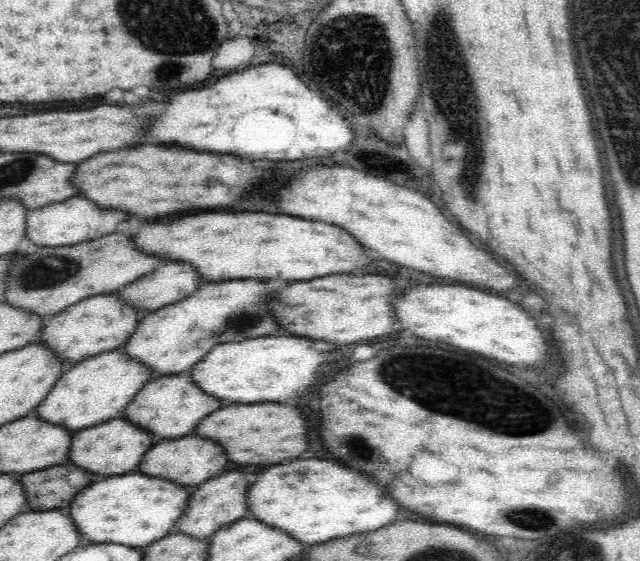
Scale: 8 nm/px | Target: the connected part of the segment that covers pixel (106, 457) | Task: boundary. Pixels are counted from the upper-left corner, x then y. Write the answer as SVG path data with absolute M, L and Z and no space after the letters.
M122 415L119 418L112 418L104 423L74 432L68 461L74 462L97 477L100 475L122 475L122 473L134 471L142 463L142 457L146 451L155 442L156 438L153 437L152 432Z

